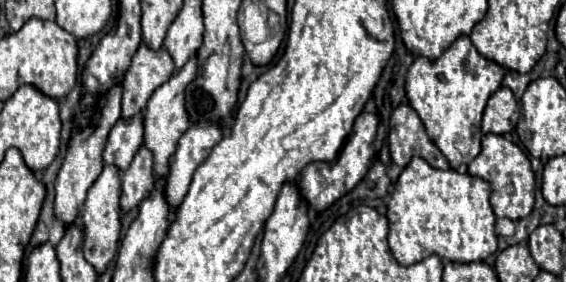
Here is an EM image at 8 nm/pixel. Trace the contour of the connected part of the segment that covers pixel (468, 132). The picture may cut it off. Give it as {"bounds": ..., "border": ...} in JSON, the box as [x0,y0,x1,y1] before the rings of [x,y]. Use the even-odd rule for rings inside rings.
{"bounds":[406,36,504,170],"border":[[[466,36],[458,38],[438,60],[430,62],[428,58],[420,56],[408,68],[408,74],[406,74],[406,98],[408,98],[410,106],[418,112],[418,116],[420,116],[424,128],[426,128],[428,138],[448,158],[452,170],[456,170],[460,164],[468,164],[470,160],[474,160],[480,154],[482,112],[484,112],[484,106],[486,106],[488,98],[500,88],[502,78],[504,78],[504,68],[498,66],[492,60],[482,58],[478,54],[478,50],[472,46],[470,38],[466,38]]]}

